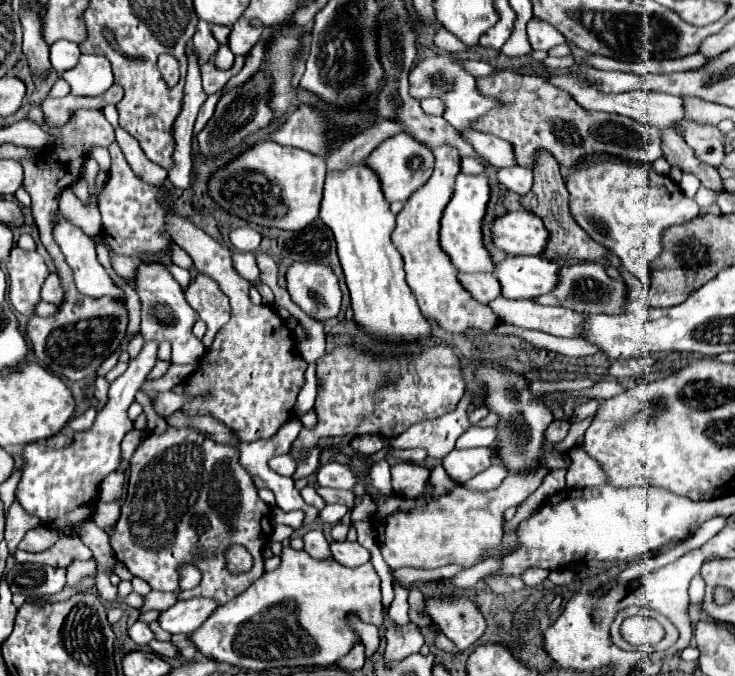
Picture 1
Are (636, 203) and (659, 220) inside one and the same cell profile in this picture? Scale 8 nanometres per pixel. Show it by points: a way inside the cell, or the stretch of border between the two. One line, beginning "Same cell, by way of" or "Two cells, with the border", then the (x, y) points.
Same cell, by way of (648, 210)

